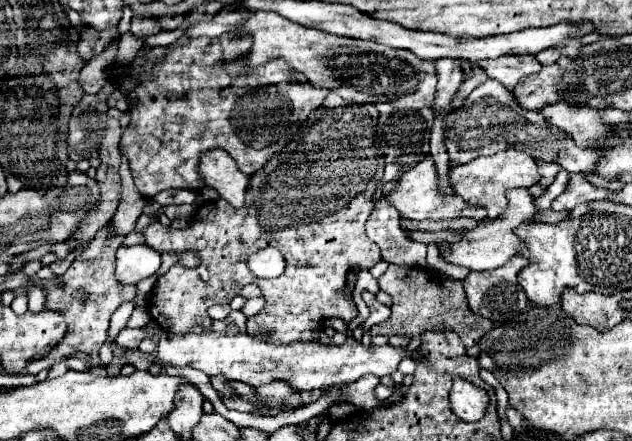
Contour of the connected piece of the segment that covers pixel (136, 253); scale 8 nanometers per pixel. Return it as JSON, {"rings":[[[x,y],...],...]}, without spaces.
{"rings":[[[129,246],[117,250],[115,278],[121,284],[137,284],[153,276],[161,266],[161,254],[149,246]]]}

